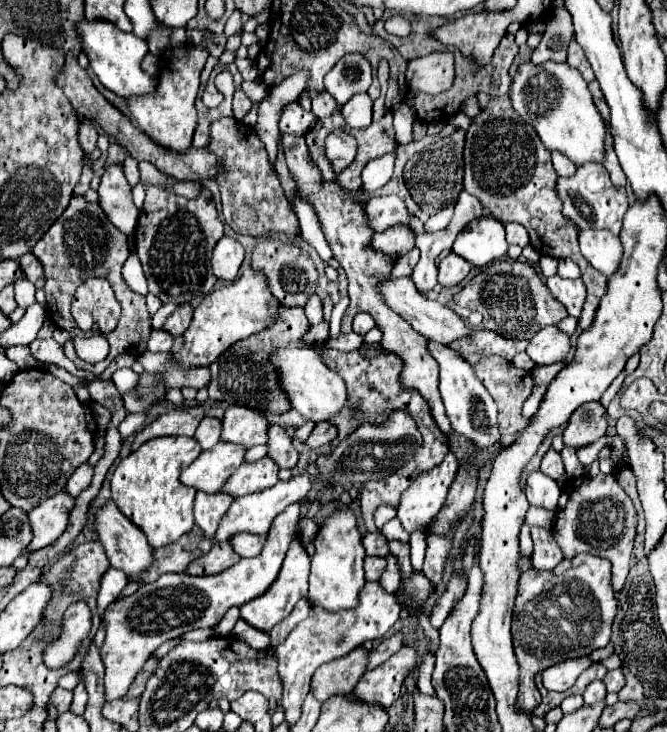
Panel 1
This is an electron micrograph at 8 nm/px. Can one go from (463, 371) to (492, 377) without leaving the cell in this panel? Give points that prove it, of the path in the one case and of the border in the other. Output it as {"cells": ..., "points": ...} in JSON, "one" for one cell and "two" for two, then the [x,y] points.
{"cells":"two","points":[[475,365],[476,376],[478,376],[478,378],[483,382],[483,385],[488,389],[490,396],[496,401],[497,421],[501,436]]}

